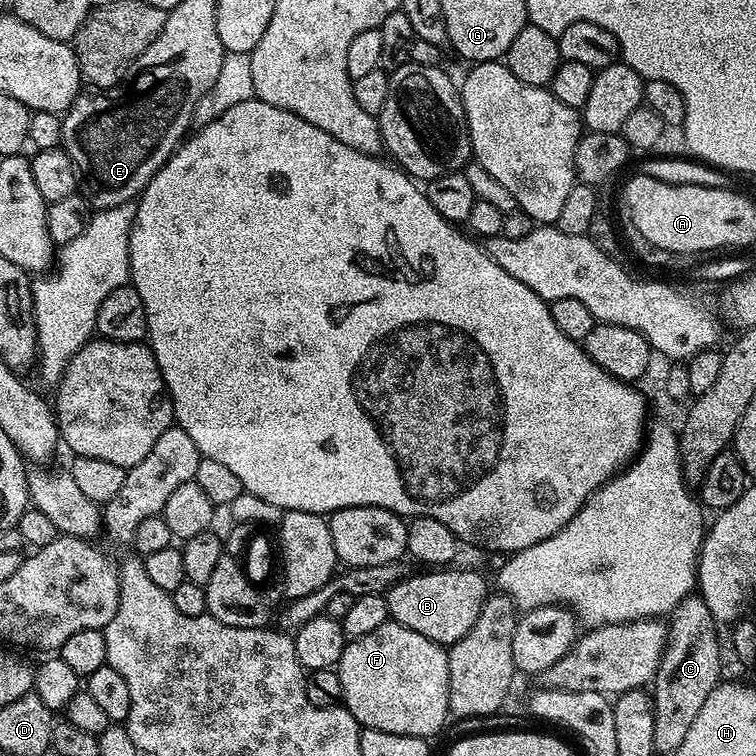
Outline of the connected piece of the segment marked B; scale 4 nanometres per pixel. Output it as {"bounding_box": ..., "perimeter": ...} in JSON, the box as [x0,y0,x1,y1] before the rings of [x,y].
{"bounding_box":[386,566,490,646],"perimeter":[[[445,566],[439,570],[420,570],[420,573],[405,576],[402,582],[398,582],[386,594],[388,597],[388,615],[395,623],[422,634],[422,638],[430,638],[435,644],[451,646],[458,642],[466,634],[470,634],[470,626],[482,614],[482,606],[488,601],[490,589],[488,584],[476,572],[468,568],[456,568],[457,566]]]}

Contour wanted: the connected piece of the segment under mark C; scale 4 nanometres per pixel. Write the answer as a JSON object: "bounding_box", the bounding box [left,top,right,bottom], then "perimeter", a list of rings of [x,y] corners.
{"bounding_box":[650,594,721,754],"perimeter":[[[698,594],[686,597],[671,612],[668,626],[668,644],[660,659],[656,678],[650,688],[654,706],[654,753],[670,754],[682,746],[698,710],[706,703],[710,690],[721,683],[720,636],[716,633],[718,621],[710,614],[710,606]]]}

